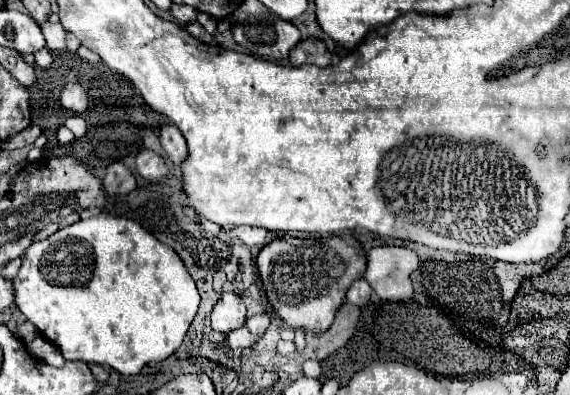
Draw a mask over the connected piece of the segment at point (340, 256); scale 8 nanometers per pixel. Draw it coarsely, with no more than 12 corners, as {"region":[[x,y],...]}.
{"region":[[353,235],[259,251],[267,303],[323,333],[367,255]]}

